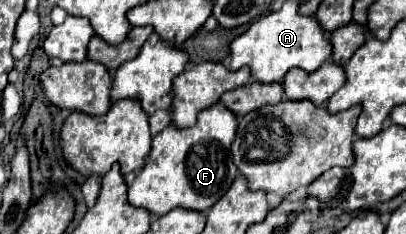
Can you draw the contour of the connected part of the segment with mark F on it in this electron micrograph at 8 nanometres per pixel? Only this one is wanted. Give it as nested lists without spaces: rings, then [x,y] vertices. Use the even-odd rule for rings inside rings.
[[[219,102],[211,108],[205,108],[199,114],[197,124],[191,128],[177,128],[169,124],[153,138],[147,164],[129,186],[129,202],[133,206],[143,206],[151,214],[159,216],[177,206],[207,212],[227,192],[239,174],[239,168],[235,162],[231,162],[231,142],[235,140],[235,130],[237,114],[223,110]]]

